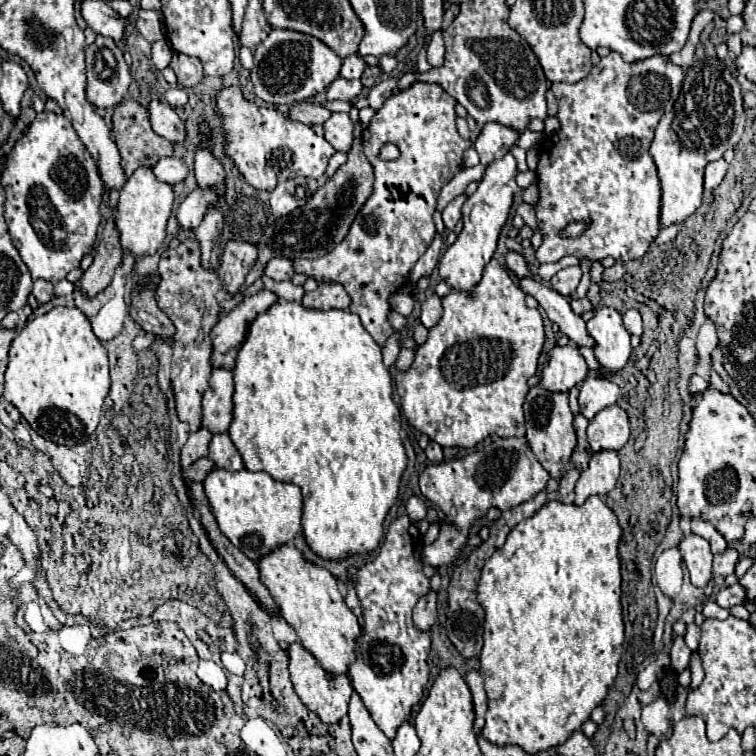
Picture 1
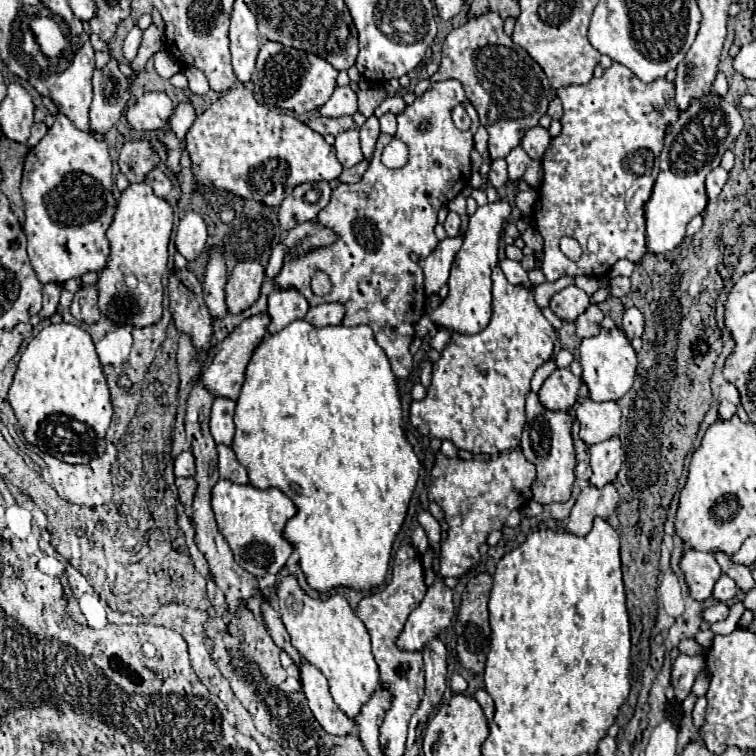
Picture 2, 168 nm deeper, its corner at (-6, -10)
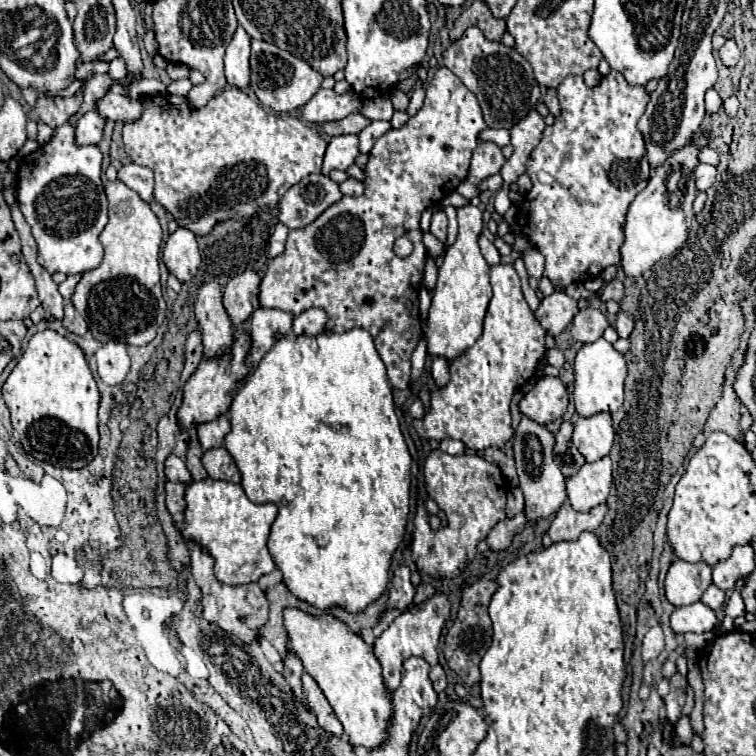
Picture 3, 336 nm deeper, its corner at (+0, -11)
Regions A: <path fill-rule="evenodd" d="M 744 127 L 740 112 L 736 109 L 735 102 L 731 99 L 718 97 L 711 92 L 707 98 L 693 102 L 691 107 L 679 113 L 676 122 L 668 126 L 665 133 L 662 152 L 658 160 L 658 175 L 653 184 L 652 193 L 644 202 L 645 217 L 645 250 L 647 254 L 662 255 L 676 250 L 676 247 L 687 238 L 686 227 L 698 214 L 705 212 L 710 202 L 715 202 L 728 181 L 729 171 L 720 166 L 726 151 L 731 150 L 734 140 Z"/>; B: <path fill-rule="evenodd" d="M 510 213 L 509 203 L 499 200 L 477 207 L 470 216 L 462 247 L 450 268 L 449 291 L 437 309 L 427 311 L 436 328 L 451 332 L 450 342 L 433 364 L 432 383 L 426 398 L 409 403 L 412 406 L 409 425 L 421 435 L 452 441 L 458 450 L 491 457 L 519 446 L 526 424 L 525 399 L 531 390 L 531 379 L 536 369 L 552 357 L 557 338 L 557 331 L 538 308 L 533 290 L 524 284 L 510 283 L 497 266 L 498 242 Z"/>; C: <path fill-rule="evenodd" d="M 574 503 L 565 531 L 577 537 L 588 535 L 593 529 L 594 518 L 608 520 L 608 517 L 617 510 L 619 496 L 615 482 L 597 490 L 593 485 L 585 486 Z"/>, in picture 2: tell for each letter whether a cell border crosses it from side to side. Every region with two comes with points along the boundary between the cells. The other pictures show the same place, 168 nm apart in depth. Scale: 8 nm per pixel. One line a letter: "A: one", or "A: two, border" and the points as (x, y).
A: two, border (719, 166), (716, 166), (704, 180), (705, 193), (710, 201)
B: two, border (496, 265), (490, 273), (492, 299), (491, 315), (487, 324), (474, 334), (451, 332)
C: one

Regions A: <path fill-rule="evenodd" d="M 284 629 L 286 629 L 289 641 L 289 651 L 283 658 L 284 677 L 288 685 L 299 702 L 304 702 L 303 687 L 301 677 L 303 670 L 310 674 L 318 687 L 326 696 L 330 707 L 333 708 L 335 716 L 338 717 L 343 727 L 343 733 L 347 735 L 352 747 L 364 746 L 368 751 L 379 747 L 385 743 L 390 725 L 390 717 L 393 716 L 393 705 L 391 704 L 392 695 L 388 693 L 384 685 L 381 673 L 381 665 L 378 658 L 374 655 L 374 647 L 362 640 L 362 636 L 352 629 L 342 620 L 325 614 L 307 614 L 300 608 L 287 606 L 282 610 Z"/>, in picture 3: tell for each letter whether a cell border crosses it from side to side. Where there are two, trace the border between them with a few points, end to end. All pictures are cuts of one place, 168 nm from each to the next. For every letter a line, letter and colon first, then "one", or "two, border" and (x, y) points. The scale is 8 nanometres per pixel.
A: two, border (289, 649), (295, 654), (304, 669)

